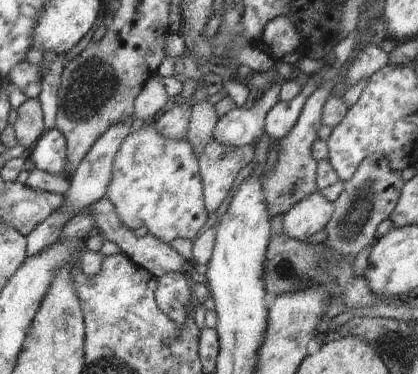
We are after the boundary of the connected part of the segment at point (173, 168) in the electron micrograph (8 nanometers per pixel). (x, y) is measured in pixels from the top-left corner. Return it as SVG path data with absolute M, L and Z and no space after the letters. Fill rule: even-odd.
M152 120L128 134L120 144L112 162L112 178L105 198L126 228L135 231L145 226L149 235L164 243L180 237L196 239L209 215L204 204L199 159L192 144L186 138L168 140Z

